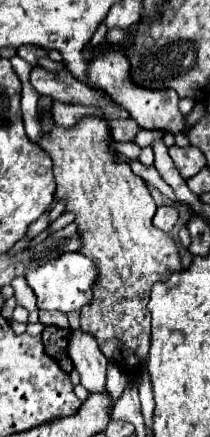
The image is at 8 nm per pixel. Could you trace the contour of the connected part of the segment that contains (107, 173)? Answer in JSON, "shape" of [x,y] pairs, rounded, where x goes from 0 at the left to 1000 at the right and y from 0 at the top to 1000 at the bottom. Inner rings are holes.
{"shape":[[[390,270],[352,293],[314,297],[257,288],[238,307],[200,307],[190,339],[238,352],[257,371],[257,412],[276,453],[314,453],[314,485],[362,490],[362,513],[390,535],[381,577],[419,586],[476,618],[457,645],[457,686],[429,700],[400,700],[381,714],[381,755],[419,760],[457,773],[486,810],[552,833],[619,870],[657,870],[667,847],[695,828],[714,801],[714,719],[705,686],[714,659],[733,645],[790,645],[829,622],[867,622],[848,563],[829,549],[724,517],[724,494],[743,485],[743,467],[695,430],[695,416],[657,407],[610,375],[552,375],[543,348],[514,343],[524,302],[505,275],[476,270]]]}

